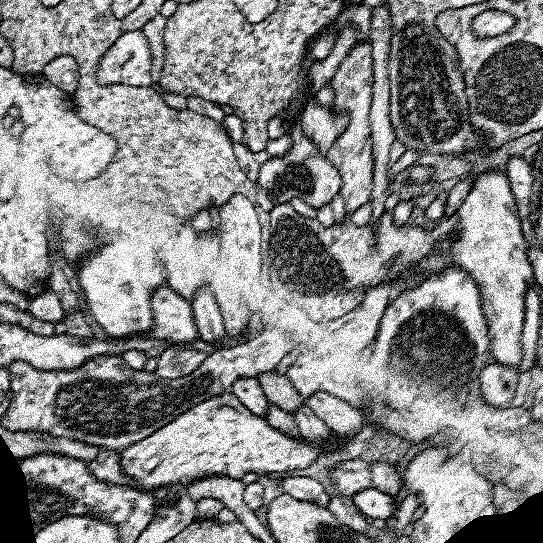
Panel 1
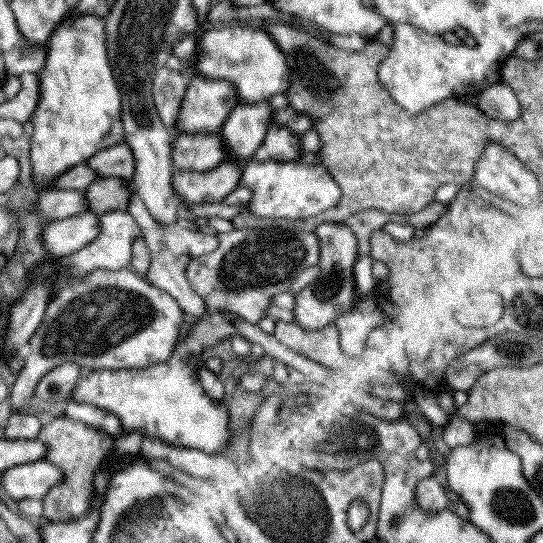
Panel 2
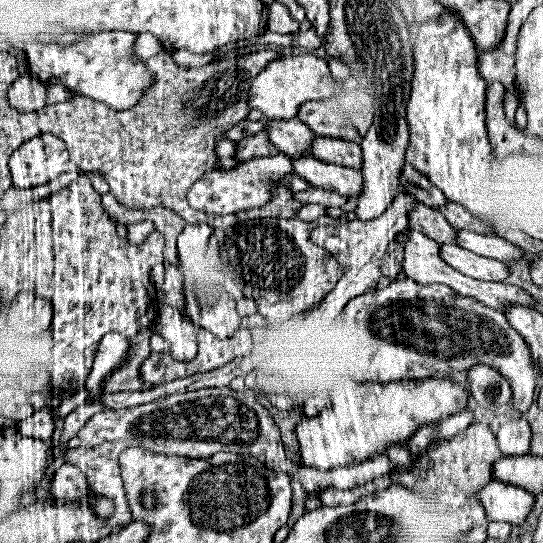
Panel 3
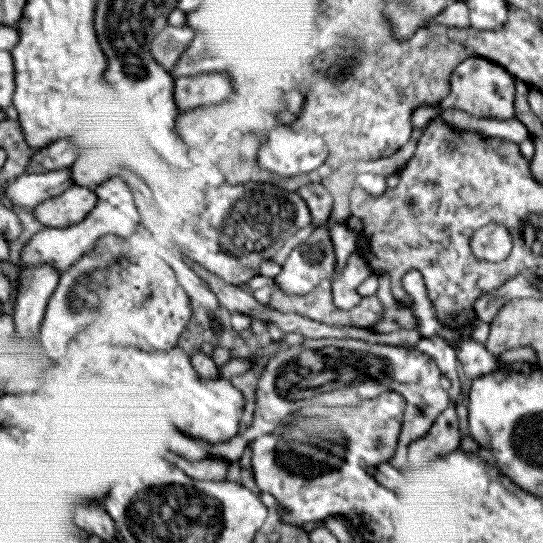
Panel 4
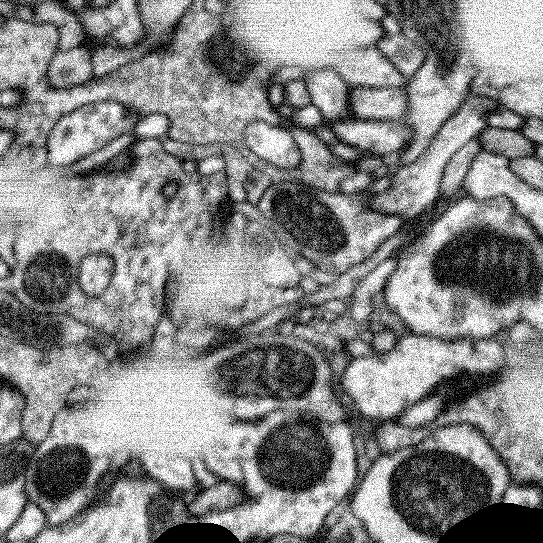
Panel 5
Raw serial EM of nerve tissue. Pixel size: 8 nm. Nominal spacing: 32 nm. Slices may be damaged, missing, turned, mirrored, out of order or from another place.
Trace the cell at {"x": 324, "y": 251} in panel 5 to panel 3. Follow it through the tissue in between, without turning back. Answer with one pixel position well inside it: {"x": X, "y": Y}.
{"x": 270, "y": 260}

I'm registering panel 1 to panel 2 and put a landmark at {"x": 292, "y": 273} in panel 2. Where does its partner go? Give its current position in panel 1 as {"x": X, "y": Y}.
{"x": 302, "y": 223}

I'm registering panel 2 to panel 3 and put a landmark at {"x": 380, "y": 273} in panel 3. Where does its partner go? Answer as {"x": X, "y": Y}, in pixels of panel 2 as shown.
{"x": 148, "y": 266}

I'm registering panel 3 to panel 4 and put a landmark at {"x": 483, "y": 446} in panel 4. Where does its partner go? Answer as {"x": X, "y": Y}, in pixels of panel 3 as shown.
{"x": 29, "y": 495}

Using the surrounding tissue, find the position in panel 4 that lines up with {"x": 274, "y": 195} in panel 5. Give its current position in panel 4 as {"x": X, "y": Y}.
{"x": 294, "y": 202}

